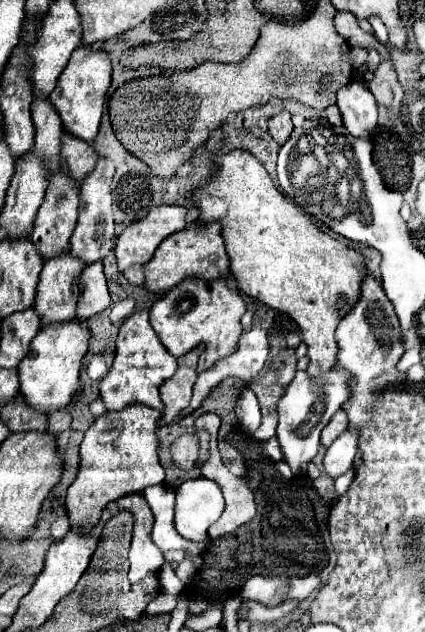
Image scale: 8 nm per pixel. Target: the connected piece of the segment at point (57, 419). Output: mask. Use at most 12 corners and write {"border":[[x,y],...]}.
{"border":[[61,413],[47,415],[47,433],[59,437],[71,427],[71,415]]}

